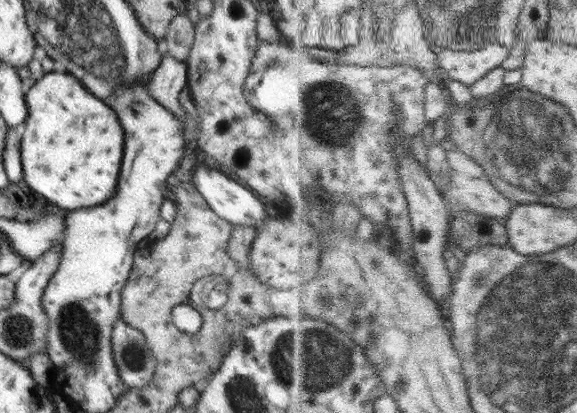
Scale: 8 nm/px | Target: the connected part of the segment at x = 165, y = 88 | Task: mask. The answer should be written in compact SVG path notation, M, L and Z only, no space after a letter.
M160 41L160 47L162 62L152 74L147 90L185 125L185 112L178 97L183 86L187 85L188 67L168 54L164 42Z

